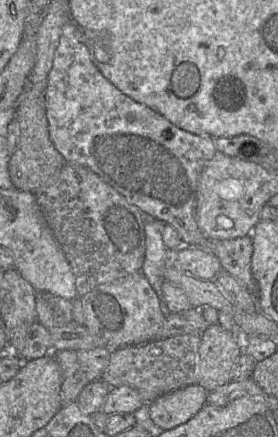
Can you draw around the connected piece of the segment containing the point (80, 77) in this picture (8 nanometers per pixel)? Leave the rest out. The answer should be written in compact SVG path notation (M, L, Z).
M74 24L72 26L66 26L65 33L62 37L62 43L59 43L58 41L58 45L54 52L52 67L48 73L44 97L46 103L46 116L48 120L49 136L55 148L63 156L66 163L80 165L92 170L102 180L113 187L118 193L123 195L129 203L137 206L143 212L143 214L148 214L159 222L166 222L170 224L178 232L184 246L198 247L213 253L219 259L222 266L222 271L236 278L252 295L254 295L255 298L257 298L257 283L255 282L251 272L251 256L253 251L251 236L247 235L228 240L211 239L202 233L196 221L195 211L199 177L204 167L213 158L215 152L217 151L213 143L213 138L219 137L200 136L180 129L150 107L136 102L130 97L124 95L101 74L101 72L92 62L89 51L79 39L79 35Z

